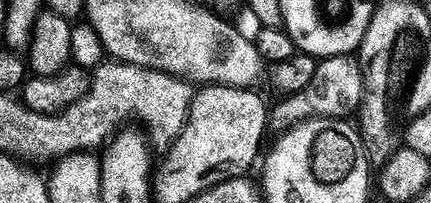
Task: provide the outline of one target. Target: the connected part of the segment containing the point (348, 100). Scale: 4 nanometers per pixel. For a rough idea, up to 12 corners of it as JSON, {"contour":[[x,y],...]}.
{"contour":[[351,57],[317,63],[296,102],[271,109],[284,132],[311,118],[351,119],[365,71]]}

